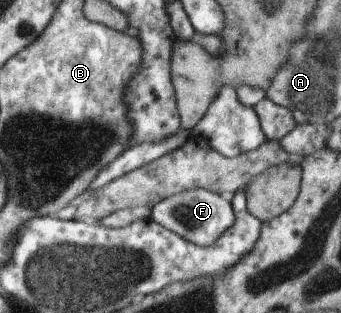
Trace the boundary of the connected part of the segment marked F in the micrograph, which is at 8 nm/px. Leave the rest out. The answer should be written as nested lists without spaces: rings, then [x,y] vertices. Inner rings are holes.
[[[205,189],[183,191],[172,197],[164,198],[150,209],[152,211],[149,217],[151,220],[200,247],[215,245],[235,225],[235,212],[231,202],[227,202],[214,191]]]

